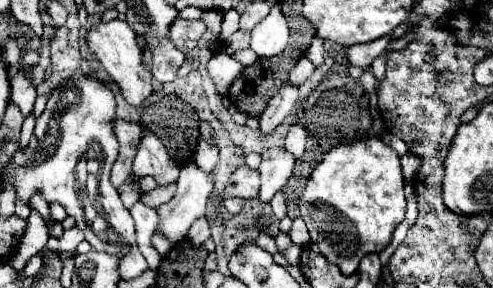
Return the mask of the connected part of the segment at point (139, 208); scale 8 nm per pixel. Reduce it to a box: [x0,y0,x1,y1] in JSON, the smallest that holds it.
[130,203,161,270]

